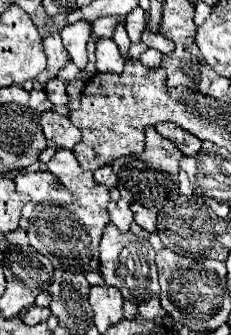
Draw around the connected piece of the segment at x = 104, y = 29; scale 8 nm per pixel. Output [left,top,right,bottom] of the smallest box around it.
[94,16,126,40]

